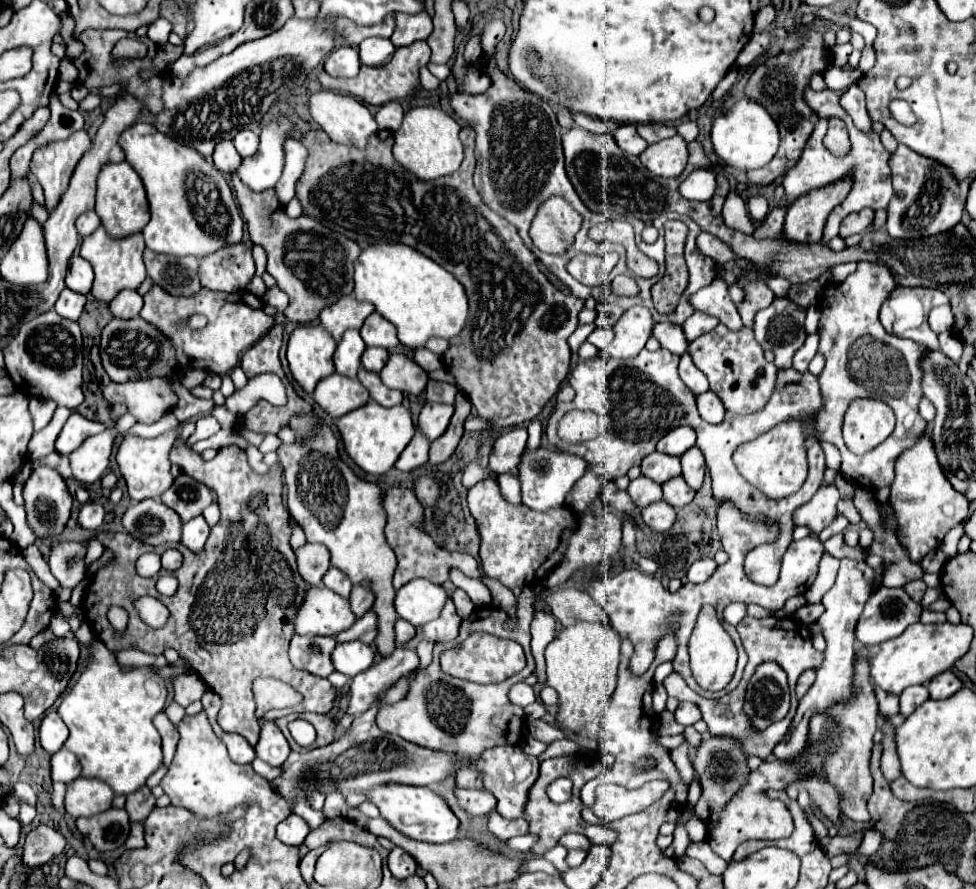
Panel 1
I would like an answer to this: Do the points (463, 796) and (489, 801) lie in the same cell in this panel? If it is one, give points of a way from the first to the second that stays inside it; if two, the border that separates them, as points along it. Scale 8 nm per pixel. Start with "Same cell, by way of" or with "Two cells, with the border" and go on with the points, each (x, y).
Same cell, by way of (476, 794)

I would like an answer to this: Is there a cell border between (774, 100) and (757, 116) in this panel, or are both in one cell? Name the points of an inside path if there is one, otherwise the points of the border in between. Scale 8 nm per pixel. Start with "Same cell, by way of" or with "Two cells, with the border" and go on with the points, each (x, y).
Two cells, with the border (743, 95), (765, 106), (771, 113), (771, 116), (776, 119), (780, 128), (780, 144), (773, 160), (766, 166), (763, 166), (763, 168), (744, 173)

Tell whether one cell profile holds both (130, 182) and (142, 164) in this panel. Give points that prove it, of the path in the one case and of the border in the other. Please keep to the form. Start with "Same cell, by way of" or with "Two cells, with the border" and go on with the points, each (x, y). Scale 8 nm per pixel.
Two cells, with the border (123, 160), (133, 167), (133, 170), (139, 174), (145, 185), (146, 197), (150, 206), (150, 220), (145, 228), (143, 228), (142, 233)

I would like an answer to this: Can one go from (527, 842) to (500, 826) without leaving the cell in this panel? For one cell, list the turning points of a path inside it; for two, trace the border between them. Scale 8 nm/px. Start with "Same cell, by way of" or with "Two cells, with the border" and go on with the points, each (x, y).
Two cells, with the border (504, 841), (528, 833)

